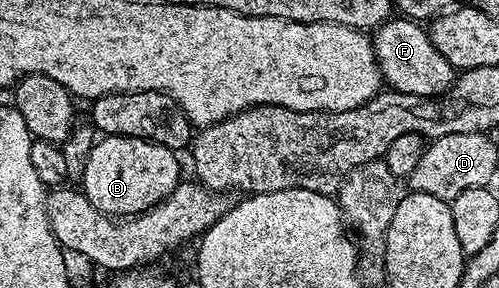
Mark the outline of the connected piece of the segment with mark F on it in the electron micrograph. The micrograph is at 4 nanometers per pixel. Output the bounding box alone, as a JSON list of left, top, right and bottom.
[372,17,458,98]

